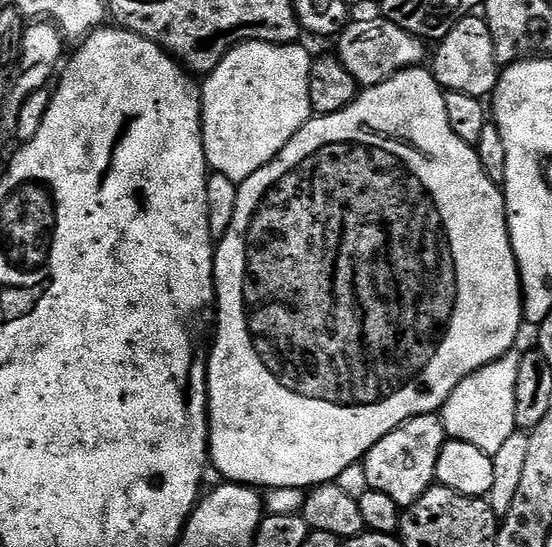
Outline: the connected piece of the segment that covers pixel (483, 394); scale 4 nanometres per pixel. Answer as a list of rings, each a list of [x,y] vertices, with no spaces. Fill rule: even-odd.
[[[519,351],[507,352],[458,382],[458,386],[438,413],[444,424],[445,437],[470,442],[470,446],[478,446],[478,450],[491,454],[497,452],[512,432],[517,431],[514,418],[514,386],[518,378],[520,357]]]

